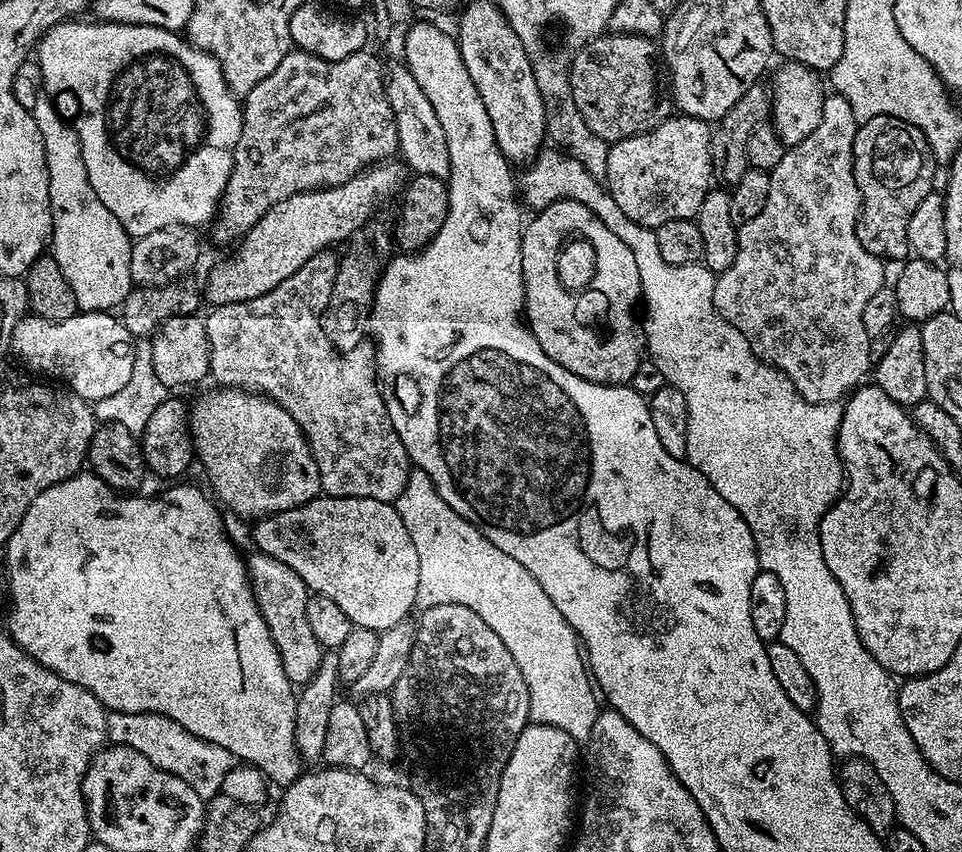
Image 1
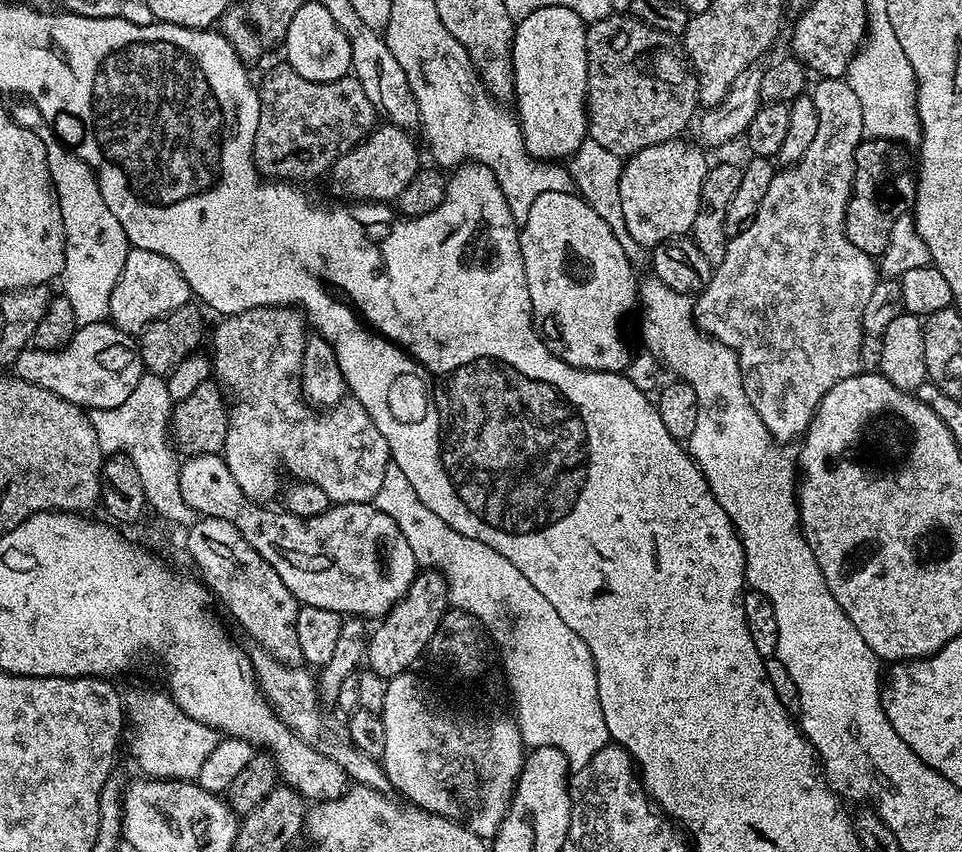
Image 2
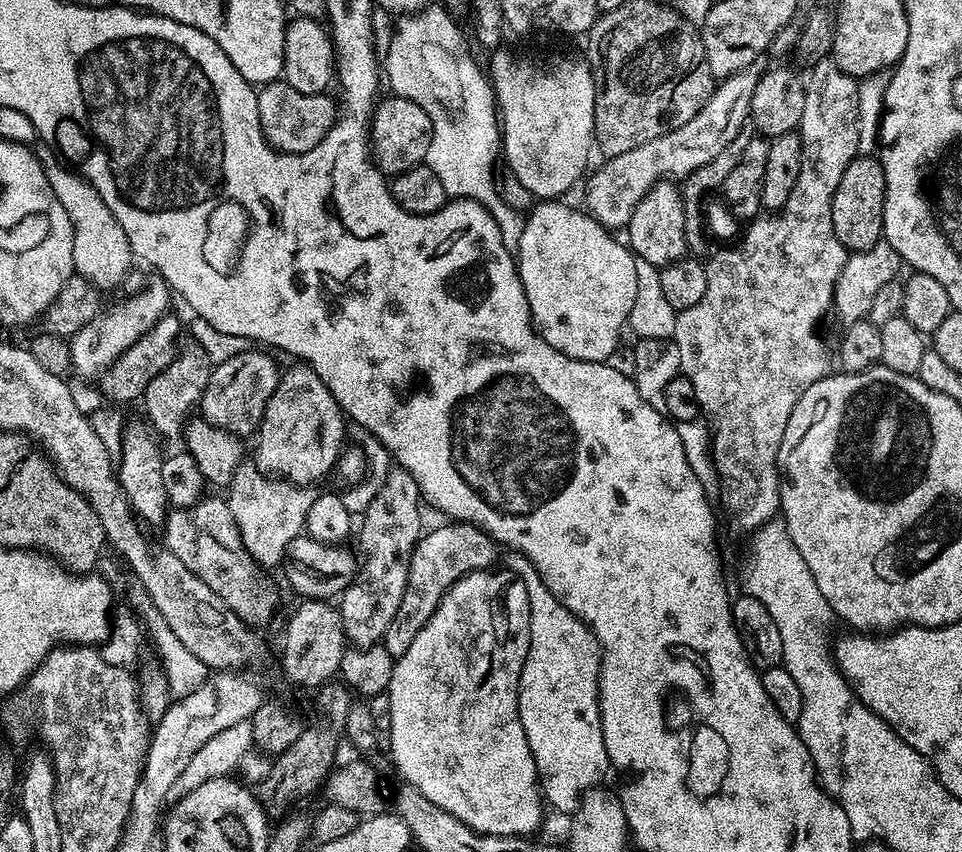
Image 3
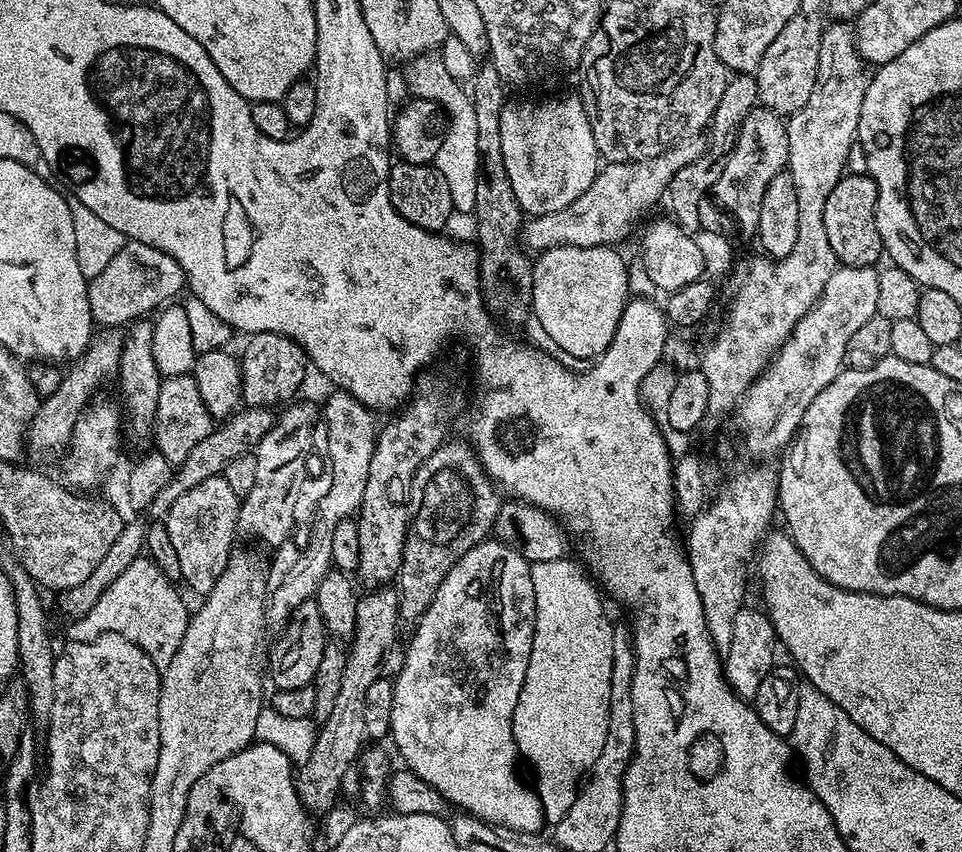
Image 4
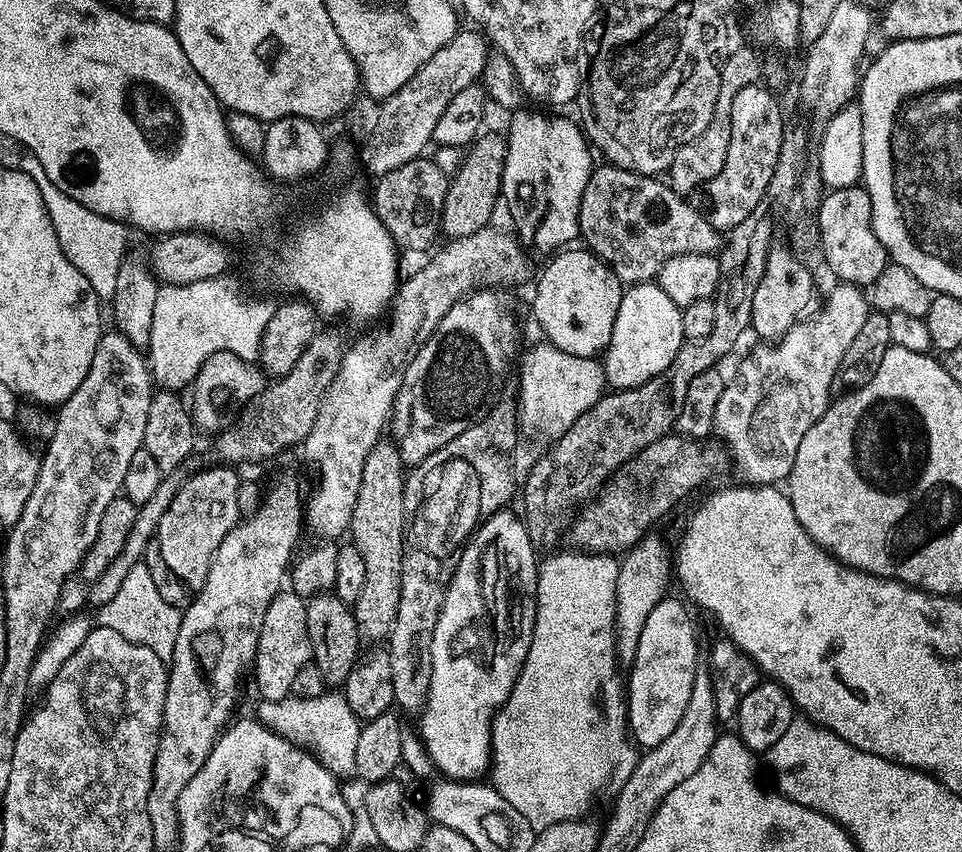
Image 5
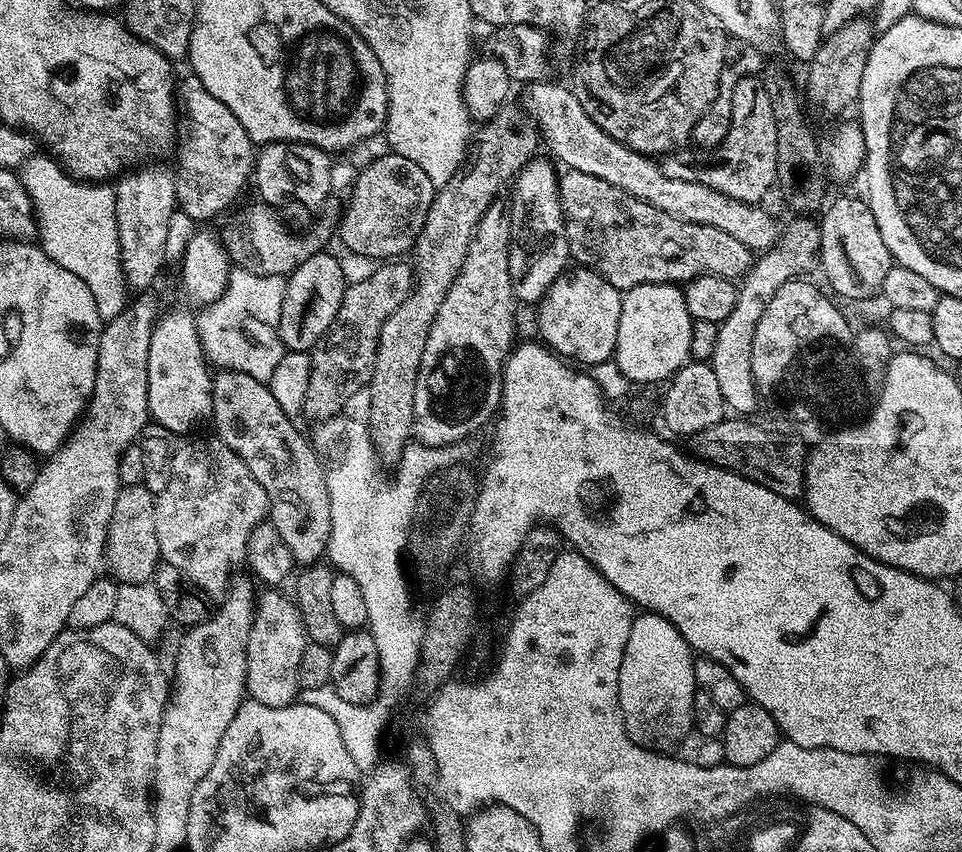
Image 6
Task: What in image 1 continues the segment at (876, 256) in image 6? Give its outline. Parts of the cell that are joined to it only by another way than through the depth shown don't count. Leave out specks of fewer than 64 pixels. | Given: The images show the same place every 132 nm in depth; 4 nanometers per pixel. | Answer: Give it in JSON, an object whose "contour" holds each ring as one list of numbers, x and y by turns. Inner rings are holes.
{"contour":[[888,116,873,117,856,129,852,161,862,201,856,226,862,246,885,262,903,261,910,252,910,216,914,214,914,210,918,210,922,198,934,191,932,179,936,176,938,163,932,156,927,138,922,130,906,121]]}

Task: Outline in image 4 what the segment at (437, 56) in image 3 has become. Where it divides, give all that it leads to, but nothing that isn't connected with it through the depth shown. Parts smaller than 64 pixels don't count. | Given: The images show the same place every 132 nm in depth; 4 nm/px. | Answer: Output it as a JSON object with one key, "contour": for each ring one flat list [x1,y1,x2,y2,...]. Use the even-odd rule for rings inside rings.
{"contour":[[425,54,416,57,407,65,408,88,413,97,420,97,440,104,446,117,446,131,438,146,434,167,446,178,446,186,450,186,452,207,457,213,471,213,475,206,476,178,480,171,478,152,478,127,475,118,475,106,471,95,454,77,448,68,436,57,436,54]]}

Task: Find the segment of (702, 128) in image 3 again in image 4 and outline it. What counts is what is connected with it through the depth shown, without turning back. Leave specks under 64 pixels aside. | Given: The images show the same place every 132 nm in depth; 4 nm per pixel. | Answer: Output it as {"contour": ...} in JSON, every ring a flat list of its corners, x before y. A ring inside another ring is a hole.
{"contour":[[689,138,654,158,603,165,597,171,594,182,570,206,531,217,520,232,523,245,533,252,557,248,558,245,583,248,617,245,627,236,638,216,663,199,674,174,703,155,704,144,701,142,701,139]]}

